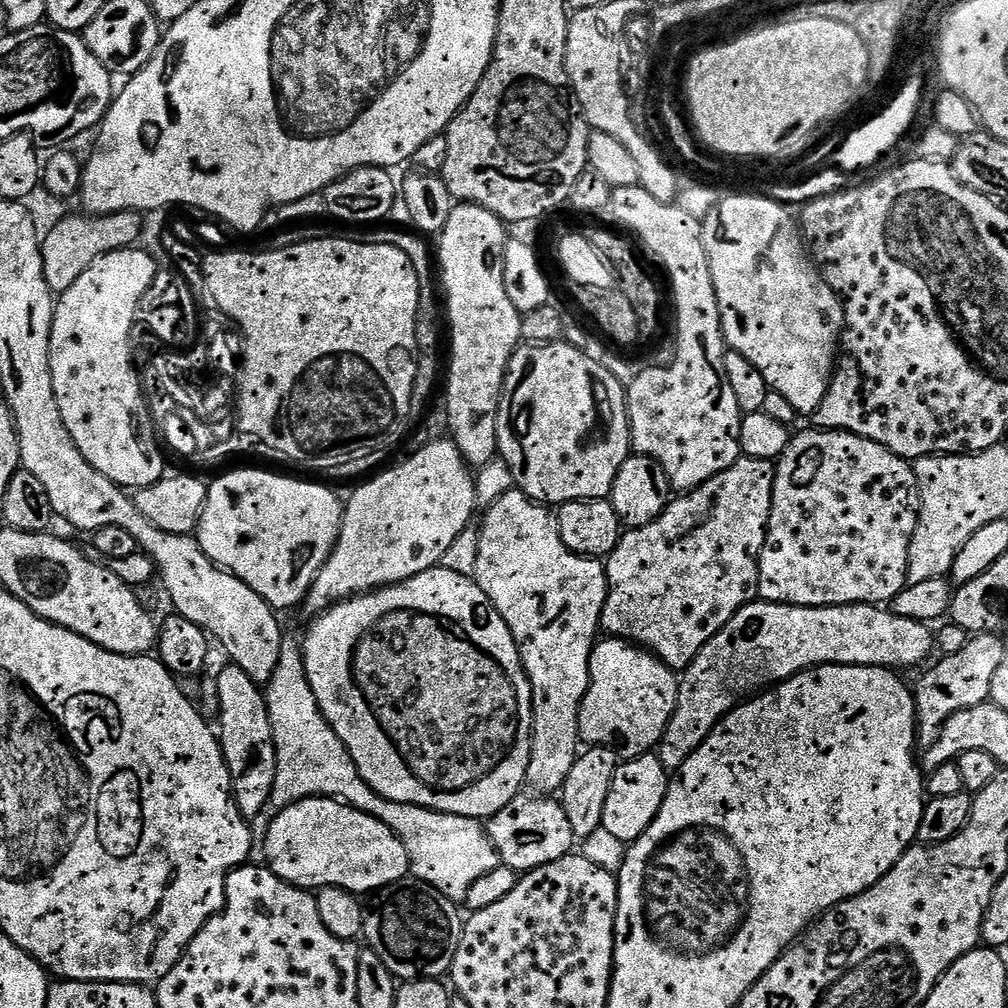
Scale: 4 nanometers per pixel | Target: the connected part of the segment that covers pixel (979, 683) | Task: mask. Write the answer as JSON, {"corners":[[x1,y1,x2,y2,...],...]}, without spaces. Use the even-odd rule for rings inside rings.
{"corners":[[976,634,969,639,966,646,958,654,950,654,937,659,937,664,925,674,920,680,920,685,915,685,914,695,916,697,916,723,918,725,918,744,921,749,928,749,938,742,940,727,948,721,958,710,970,710,970,706,978,706,988,700,990,694,990,682,998,665,1002,663,1002,654,1006,651,1001,637,996,634]]}

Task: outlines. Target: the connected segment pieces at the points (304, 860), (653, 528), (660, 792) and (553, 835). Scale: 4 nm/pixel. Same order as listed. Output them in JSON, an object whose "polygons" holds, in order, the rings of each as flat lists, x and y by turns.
{"polygons":[[[307,796,275,813,264,836,264,856,273,874,305,890,341,888,375,894,409,875,406,846,385,820,347,802]],[[741,458,734,466,722,470,714,478,710,478,700,488,694,488,690,492,677,495,675,499,665,508,664,513,654,522,644,524,641,528,629,527,621,535,618,546,613,550,612,555,607,557,606,567,608,570,608,597,602,610,600,619,600,632,605,637,618,640,627,640,656,656,673,670,683,670,691,666,694,658,734,618,734,614,745,604,753,603,760,591,760,551,764,549,766,534,768,533,768,519,772,509,772,491,776,481,776,464,771,460,749,460]],[[645,754,625,759,614,774,614,782,610,782,610,794,606,794,606,810,602,810,602,826,610,830,625,842,638,839,654,822,662,802,666,798,669,769,665,768,659,755]],[[532,794,515,796,506,807,490,817,486,827,501,865,513,868,518,874,558,862,569,855,573,851,572,844,577,843,574,830,570,830,570,822,566,819,564,805,556,798,537,798]]]}

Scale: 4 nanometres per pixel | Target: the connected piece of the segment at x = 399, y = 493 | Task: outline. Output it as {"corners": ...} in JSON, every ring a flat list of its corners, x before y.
{"corners":[[451,439,434,442,407,458,409,460,402,461,397,468,362,485,346,500,338,542,308,593,306,604,313,608,313,613,319,614,342,600,351,600,353,596,400,584,403,580,437,567,443,561,446,550,454,546,454,538,458,538,458,534,462,534,473,523,472,515,478,512,476,478]]}

